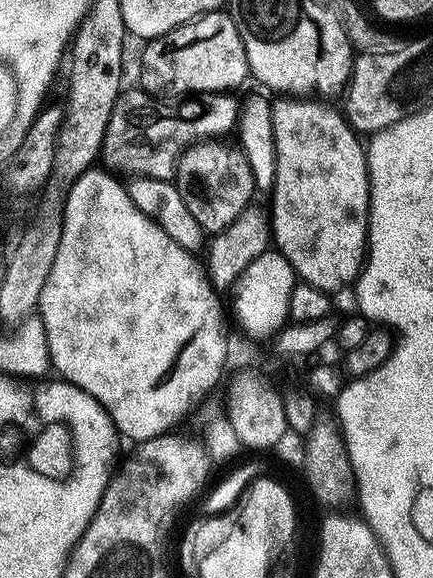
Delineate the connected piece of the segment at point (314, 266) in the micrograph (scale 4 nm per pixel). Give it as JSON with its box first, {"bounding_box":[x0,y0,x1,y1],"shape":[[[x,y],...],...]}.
{"bounding_box":[272,98,370,294],"shape":[[[278,98],[272,104],[274,114],[274,145],[276,146],[276,174],[274,175],[274,216],[282,220],[282,245],[280,251],[284,259],[294,268],[295,277],[301,283],[310,284],[327,294],[335,294],[341,288],[355,283],[366,259],[368,229],[370,226],[370,171],[366,169],[366,148],[361,144],[354,130],[346,123],[345,115],[326,104],[317,104],[312,98]]]}

